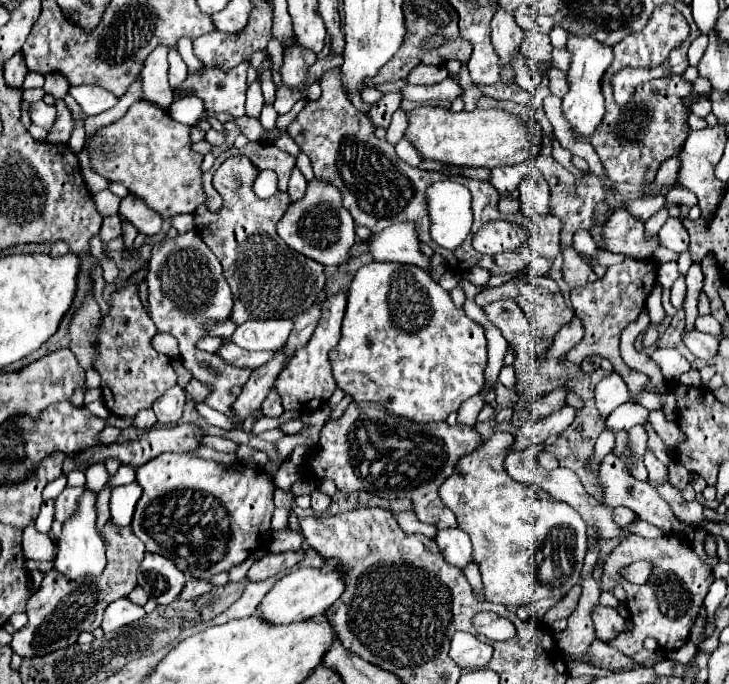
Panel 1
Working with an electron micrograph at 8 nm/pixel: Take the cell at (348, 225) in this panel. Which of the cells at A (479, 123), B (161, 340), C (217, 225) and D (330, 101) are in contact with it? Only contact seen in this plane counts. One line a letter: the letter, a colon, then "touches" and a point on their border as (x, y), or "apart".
A: apart
B: apart
C: touches (291, 247)
D: touches (341, 198)

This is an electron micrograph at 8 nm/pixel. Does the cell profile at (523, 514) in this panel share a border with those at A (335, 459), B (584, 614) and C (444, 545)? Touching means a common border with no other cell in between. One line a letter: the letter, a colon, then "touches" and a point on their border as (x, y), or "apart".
A: touches (448, 477)
B: touches (584, 560)
C: touches (470, 541)

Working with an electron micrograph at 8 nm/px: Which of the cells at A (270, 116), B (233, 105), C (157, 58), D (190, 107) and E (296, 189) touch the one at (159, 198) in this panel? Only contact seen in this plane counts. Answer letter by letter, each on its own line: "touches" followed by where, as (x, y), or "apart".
A: apart
B: apart
C: touches (154, 103)
D: touches (177, 120)
E: apart

